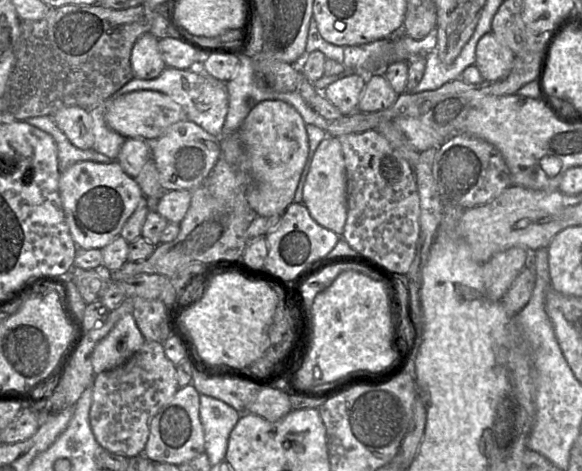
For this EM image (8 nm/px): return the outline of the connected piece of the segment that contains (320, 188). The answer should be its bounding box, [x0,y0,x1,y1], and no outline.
[302,136,347,235]

